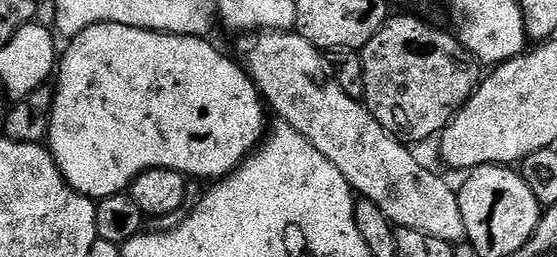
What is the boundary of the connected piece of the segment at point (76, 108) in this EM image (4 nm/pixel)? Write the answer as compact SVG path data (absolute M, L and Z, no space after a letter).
M95 23L90 29L71 36L69 43L72 44L65 51L63 48L62 58L58 63L58 74L54 79L56 100L52 106L52 120L46 140L48 150L51 151L62 177L70 187L74 188L79 195L86 196L87 199L99 201L111 195L127 192L141 173L159 167L174 169L193 180L219 181L231 171L236 170L249 155L255 152L266 134L266 123L264 127L266 104L256 84L253 83L251 75L244 70L243 66L235 58L227 59L218 48L211 47L208 41L204 37L171 35L164 34L162 31L143 31L130 25L114 25L113 23Z

